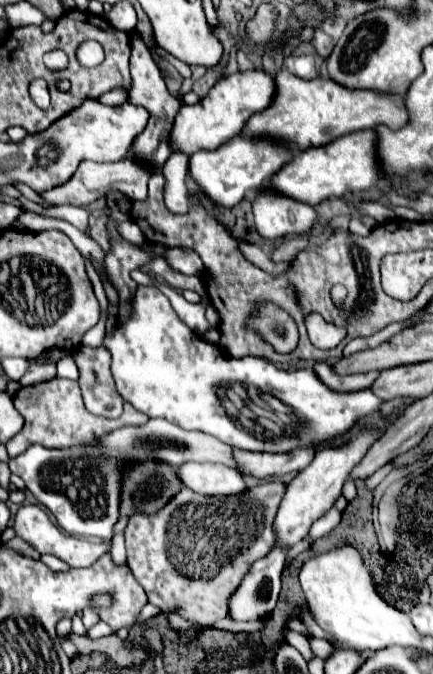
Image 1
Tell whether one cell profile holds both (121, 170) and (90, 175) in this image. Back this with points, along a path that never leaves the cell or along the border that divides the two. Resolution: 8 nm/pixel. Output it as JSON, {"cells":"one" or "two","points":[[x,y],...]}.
{"cells":"one","points":[[106,169]]}

